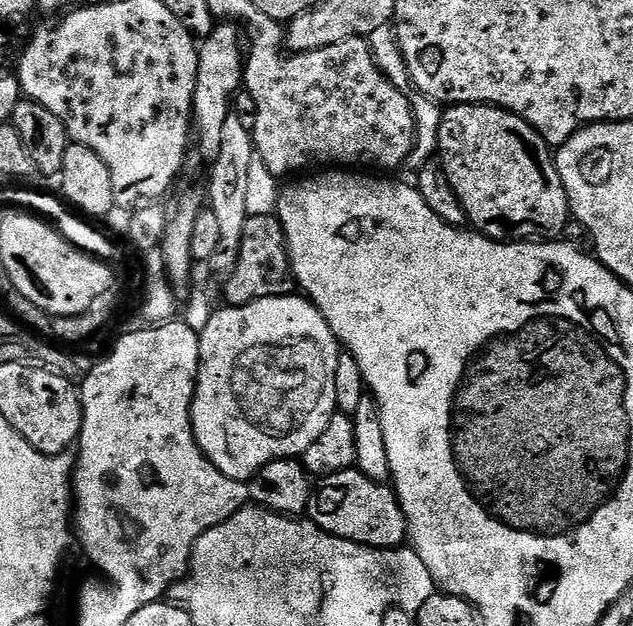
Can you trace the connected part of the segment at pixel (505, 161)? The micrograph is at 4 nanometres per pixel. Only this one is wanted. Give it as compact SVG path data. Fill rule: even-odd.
M448 105L439 129L438 161L467 214L467 222L480 234L501 242L551 240L562 235L569 221L567 193L555 167L552 147L521 116L500 106Z

